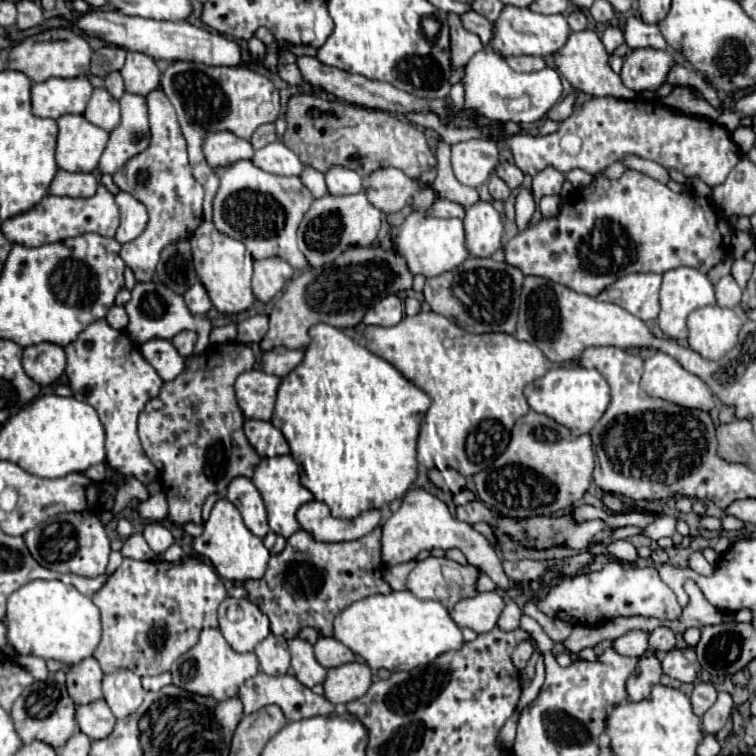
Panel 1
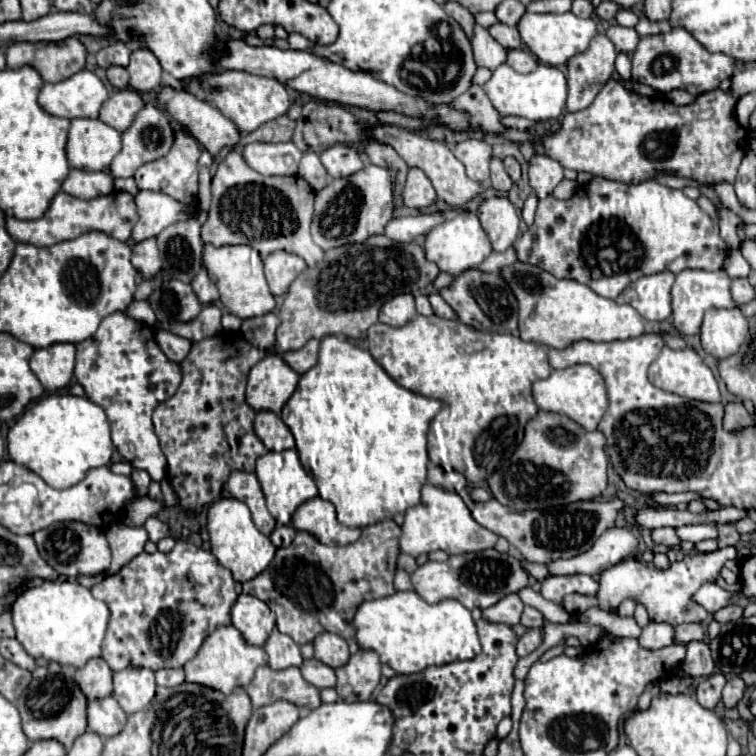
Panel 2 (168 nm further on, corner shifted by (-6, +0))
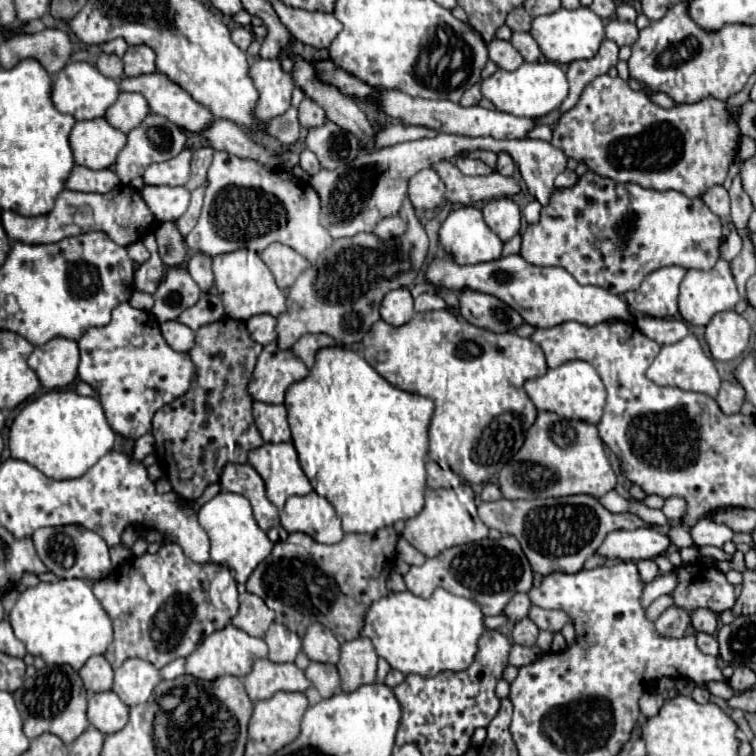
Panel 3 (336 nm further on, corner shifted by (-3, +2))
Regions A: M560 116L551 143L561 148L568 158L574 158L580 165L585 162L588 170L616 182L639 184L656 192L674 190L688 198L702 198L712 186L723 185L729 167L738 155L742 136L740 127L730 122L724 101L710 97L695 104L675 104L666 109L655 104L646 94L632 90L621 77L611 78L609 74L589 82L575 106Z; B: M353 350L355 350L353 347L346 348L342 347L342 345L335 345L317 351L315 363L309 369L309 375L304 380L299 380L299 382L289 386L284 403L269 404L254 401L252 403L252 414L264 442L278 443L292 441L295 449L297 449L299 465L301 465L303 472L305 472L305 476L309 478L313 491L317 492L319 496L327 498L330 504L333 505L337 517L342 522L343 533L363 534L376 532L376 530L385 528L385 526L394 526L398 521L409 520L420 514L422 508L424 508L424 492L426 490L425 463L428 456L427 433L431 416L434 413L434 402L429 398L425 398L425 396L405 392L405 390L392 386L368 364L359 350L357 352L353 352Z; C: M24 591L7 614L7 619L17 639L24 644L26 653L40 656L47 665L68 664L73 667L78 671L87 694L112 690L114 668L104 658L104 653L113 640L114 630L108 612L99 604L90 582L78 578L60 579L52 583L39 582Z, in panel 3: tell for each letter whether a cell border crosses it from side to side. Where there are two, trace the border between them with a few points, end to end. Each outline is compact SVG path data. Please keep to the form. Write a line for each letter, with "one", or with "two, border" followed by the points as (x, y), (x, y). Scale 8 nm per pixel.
A: one
B: two, border (284, 403), (287, 422), (292, 440)
C: two, border (103, 655), (93, 655), (78, 671)

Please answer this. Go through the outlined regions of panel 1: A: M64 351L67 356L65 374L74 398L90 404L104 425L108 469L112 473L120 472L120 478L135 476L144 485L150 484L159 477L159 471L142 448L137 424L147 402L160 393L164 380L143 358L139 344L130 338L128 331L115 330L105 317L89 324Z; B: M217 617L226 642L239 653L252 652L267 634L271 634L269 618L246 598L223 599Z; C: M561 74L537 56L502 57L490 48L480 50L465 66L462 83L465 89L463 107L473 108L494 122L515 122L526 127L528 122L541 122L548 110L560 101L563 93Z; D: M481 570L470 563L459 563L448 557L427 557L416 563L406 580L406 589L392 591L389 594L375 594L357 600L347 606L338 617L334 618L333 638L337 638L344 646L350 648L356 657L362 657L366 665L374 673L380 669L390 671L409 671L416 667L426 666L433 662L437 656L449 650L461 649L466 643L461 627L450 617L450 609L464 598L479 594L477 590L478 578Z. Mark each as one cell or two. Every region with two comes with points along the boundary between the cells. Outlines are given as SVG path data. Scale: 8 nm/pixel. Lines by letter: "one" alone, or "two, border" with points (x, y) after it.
A: one
B: one
C: two, border (505, 59), (514, 70), (521, 72), (535, 71), (546, 66)
D: two, border (406, 589), (409, 589), (422, 600), (439, 601), (448, 611)

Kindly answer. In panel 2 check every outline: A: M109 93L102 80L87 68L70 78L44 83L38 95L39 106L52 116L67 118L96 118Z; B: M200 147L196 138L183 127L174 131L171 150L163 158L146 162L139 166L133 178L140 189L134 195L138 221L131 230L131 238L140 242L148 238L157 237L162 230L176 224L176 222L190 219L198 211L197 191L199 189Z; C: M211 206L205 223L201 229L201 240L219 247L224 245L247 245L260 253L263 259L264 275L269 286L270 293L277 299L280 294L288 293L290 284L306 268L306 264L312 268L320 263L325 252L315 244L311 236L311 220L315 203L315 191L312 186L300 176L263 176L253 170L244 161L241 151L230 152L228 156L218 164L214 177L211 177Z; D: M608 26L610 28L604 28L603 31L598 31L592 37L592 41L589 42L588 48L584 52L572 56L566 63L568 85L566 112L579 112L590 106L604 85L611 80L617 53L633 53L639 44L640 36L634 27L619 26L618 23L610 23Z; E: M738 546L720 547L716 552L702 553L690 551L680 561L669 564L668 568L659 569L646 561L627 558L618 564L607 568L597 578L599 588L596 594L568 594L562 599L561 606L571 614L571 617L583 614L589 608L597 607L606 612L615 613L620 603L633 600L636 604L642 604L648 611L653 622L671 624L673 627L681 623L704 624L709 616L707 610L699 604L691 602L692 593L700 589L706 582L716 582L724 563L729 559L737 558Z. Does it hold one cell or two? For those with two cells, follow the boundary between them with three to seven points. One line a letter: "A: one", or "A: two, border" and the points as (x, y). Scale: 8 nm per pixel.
A: one
B: two, border (140, 190), (161, 191), (184, 203), (192, 214)
C: two, border (263, 259), (273, 251), (285, 250), (296, 253), (306, 263)
D: two, border (604, 31), (611, 42), (617, 52)
E: one

